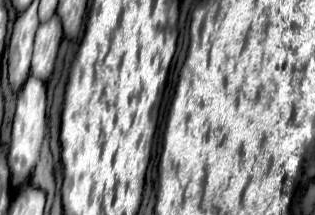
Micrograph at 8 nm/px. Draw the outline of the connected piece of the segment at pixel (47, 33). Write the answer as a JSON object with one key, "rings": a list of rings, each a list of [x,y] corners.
{"rings":[[[57,16],[39,24],[37,36],[35,36],[33,60],[31,60],[31,76],[41,78],[43,82],[51,76],[61,36],[63,36],[63,30],[61,30],[61,20]]]}

